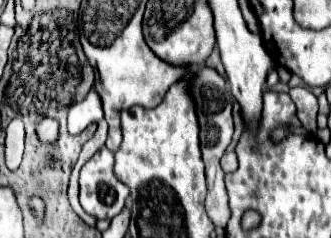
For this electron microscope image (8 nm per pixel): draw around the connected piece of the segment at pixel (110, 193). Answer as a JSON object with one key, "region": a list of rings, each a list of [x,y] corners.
{"region":[[[99,149],[81,169],[81,205],[95,219],[113,219],[125,207],[129,189],[113,175],[113,153]]]}

